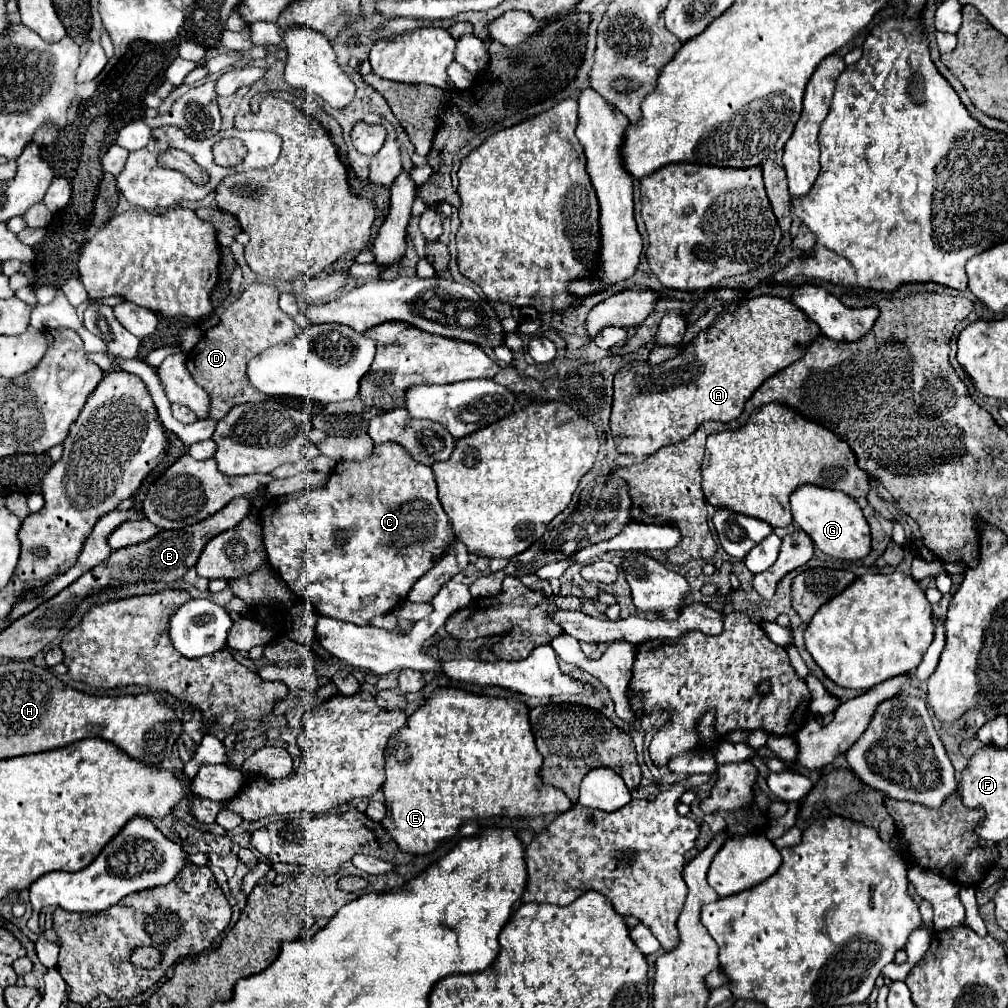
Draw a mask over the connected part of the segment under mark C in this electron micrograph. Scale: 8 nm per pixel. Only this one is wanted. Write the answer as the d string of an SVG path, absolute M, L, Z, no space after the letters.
M382 444L374 448L374 454L364 460L364 462L338 462L334 468L334 474L330 476L328 484L318 488L318 490L302 490L296 494L286 494L280 498L272 498L266 508L262 508L260 512L260 522L262 522L262 530L264 530L264 546L266 546L266 554L268 554L268 562L272 568L276 568L278 576L288 584L288 588L292 592L296 592L301 599L305 599L309 604L314 604L316 610L322 616L330 616L330 618L338 618L338 620L346 620L352 624L368 624L374 616L382 616L390 610L394 610L398 606L398 602L404 602L408 590L414 586L414 582L432 566L432 562L444 554L444 550L448 548L448 544L454 540L454 532L450 526L450 520L446 518L440 500L436 498L436 482L434 482L434 472L430 466L424 466L420 462L414 462L406 450L402 450L402 446L398 444Z

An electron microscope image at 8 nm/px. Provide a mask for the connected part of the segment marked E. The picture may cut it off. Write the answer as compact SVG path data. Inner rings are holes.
M444 686L444 688L434 688L432 696L414 710L414 714L408 718L406 726L400 728L398 732L394 732L394 736L388 740L384 758L386 758L386 782L382 786L384 796L386 796L386 808L388 814L382 820L382 824L386 826L386 830L390 830L390 836L398 842L398 848L402 852L410 852L410 854L428 854L432 850L436 850L442 842L450 840L458 828L464 822L470 820L478 820L478 818L488 818L488 816L510 816L510 818L518 818L518 816L538 816L538 814L560 814L566 812L572 802L566 798L566 794L560 788L554 788L550 784L544 784L540 778L540 768L542 768L542 756L536 750L534 744L534 734L530 728L530 716L528 716L528 706L520 700L514 698L488 698L482 694L472 694L466 692L462 688L454 688L454 686Z

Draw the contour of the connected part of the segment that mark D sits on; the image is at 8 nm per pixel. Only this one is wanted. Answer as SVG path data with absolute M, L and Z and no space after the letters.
M250 284L236 302L232 302L226 312L220 316L220 324L210 328L200 342L194 346L192 352L186 356L186 368L196 380L210 394L210 418L220 420L232 406L244 402L258 402L264 400L266 394L258 394L246 382L246 364L262 350L292 340L300 326L288 314L284 314L278 306L280 290L270 284Z

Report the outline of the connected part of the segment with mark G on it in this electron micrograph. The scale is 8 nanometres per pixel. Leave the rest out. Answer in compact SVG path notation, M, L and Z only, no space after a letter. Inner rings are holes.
M804 484L792 492L790 506L794 524L802 528L812 538L814 546L824 554L840 560L858 560L870 552L870 526L862 514L862 508L852 496L840 490Z

